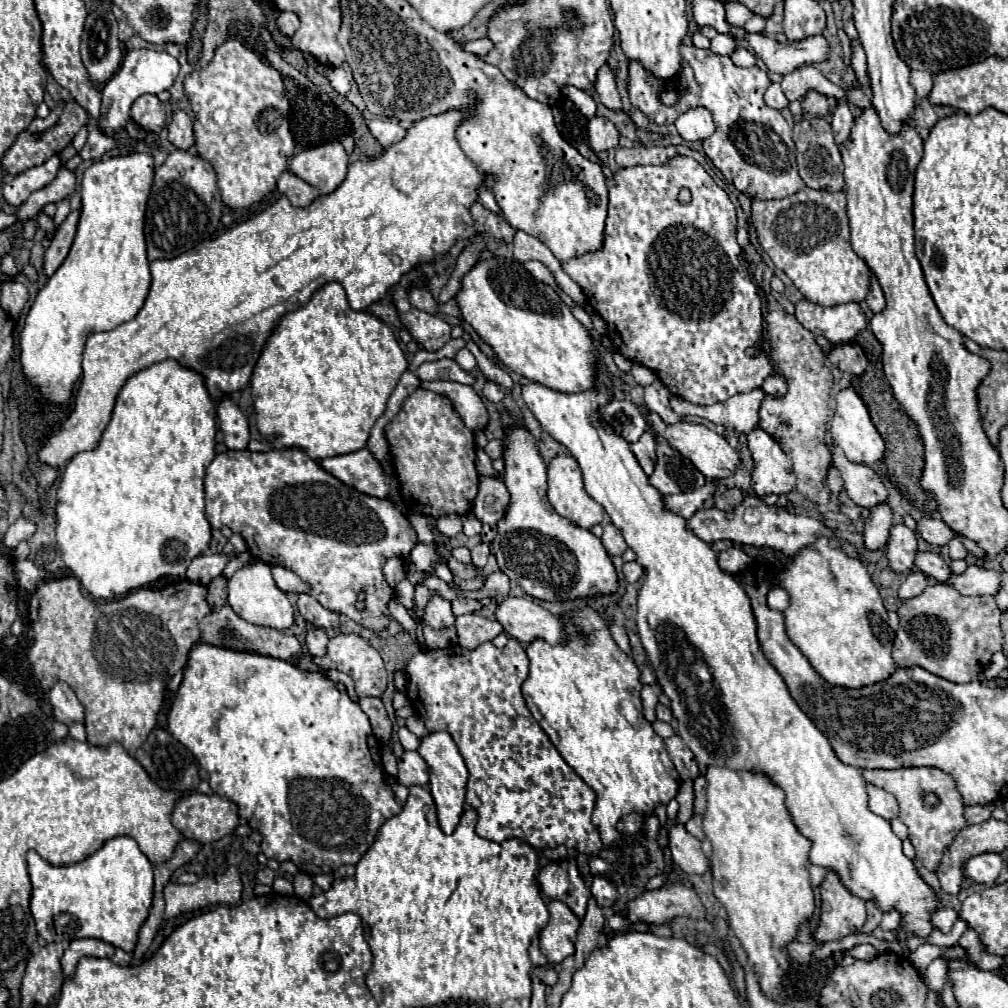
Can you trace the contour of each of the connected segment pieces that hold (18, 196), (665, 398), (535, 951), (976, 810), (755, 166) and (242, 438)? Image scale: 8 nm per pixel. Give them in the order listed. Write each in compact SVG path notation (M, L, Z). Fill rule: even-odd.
M52 155L46 163L38 165L38 167L32 167L20 175L16 175L14 179L8 179L8 183L4 183L2 186L2 195L10 205L22 205L32 191L38 191L42 189L44 185L48 185L58 169L60 169L60 159L58 155Z
M656 381L654 385L648 385L644 387L644 399L646 399L646 407L648 411L652 413L658 413L660 419L664 419L664 423L678 423L678 421L684 421L684 415L678 415L672 411L670 407L670 393L668 389Z
M534 937L532 939L532 945L530 945L530 961L536 967L546 967L548 965L548 959L542 955L542 951L538 947L538 937Z
M986 803L986 805L972 805L972 807L966 807L966 821L968 825L972 823L984 823L992 817L992 811L996 809L994 803Z
M680 45L680 53L684 59L684 67L682 67L682 79L680 85L686 87L686 93L680 97L678 105L674 107L666 107L658 101L658 91L662 87L662 83L654 77L650 77L640 63L630 63L630 79L628 79L628 93L630 93L630 101L634 107L638 107L642 113L646 113L654 123L674 123L678 115L686 113L688 109L694 107L706 107L712 115L714 115L714 123L716 123L716 131L704 141L704 153L708 155L708 159L714 163L714 167L726 177L728 183L732 183L740 193L744 193L750 199L784 199L788 195L794 195L796 191L804 189L806 183L804 179L800 179L798 175L798 167L796 167L796 145L792 141L792 127L788 125L788 121L782 117L782 113L778 109L772 109L764 103L764 91L770 85L770 79L766 75L766 71L762 71L760 67L736 67L730 57L722 57L712 53L710 49L698 49L694 45Z
M222 397L216 403L218 403L218 419L220 419L220 429L224 433L226 447L246 449L250 441L250 431L248 431L248 421L242 415L240 407L230 397Z

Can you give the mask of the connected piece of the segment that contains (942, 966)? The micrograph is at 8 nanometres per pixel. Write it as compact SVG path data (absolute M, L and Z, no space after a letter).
M942 957L934 959L934 961L928 965L928 969L926 969L926 973L924 973L924 983L926 983L928 989L934 989L934 991L938 991L938 993L942 991L944 983L946 983L946 961L944 961Z

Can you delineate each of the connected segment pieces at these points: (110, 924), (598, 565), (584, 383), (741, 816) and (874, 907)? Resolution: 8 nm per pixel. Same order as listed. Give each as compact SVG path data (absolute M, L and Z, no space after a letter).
M112 837L98 851L88 855L84 861L72 865L52 865L44 861L36 851L28 851L28 873L32 879L30 911L36 923L36 933L46 943L94 937L128 953L134 949L138 939L138 929L146 921L152 903L154 871L152 871L152 863L138 849L138 843L132 837Z
M506 427L504 429L504 473L502 479L510 491L510 505L506 515L498 521L498 535L492 541L492 553L510 581L516 581L528 595L544 601L568 601L576 597L594 597L602 593L612 593L618 587L618 577L614 565L604 551L598 537L594 537L588 529L572 523L570 519L558 515L546 497L546 463L540 457L536 439L532 433L522 427Z
M492 255L476 263L460 281L460 291L456 293L458 307L466 323L474 327L484 343L488 343L496 357L514 373L524 375L530 381L538 381L560 393L580 393L588 391L596 381L598 361L592 355L592 339L580 321L574 319L570 307L560 299L560 295L546 283L540 283L528 275L522 263L506 257Z
M708 767L706 773L706 811L704 833L712 843L712 877L714 895L728 911L728 923L748 953L748 963L754 971L762 973L762 993L774 1001L786 1003L788 989L782 989L790 957L782 947L794 941L798 927L814 911L814 893L808 875L810 841L798 833L784 807L784 791L768 779L762 771L732 771L728 767Z
M868 901L868 903L866 903L866 909L868 909L868 921L866 921L866 925L864 925L862 933L870 935L870 933L880 925L882 909L880 909L880 907L878 907L878 903L874 903L874 901Z

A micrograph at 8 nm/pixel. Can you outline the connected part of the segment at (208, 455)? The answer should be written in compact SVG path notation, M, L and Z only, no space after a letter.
M166 359L162 363L156 363L148 369L142 369L140 373L132 375L122 391L116 397L116 407L112 413L112 419L98 443L98 447L94 451L88 453L78 453L68 465L66 471L60 479L60 487L56 493L56 541L62 549L62 559L66 563L68 569L74 571L74 575L82 581L84 589L94 595L96 599L114 599L114 597L122 597L132 589L138 587L146 587L148 583L156 581L162 575L172 575L178 579L184 579L184 571L190 565L190 561L202 553L208 543L210 543L210 523L204 517L204 475L206 475L206 467L212 463L214 459L214 437L216 437L216 409L212 403L212 397L208 395L208 389L204 387L204 377L188 367L184 367L180 361L176 359Z

